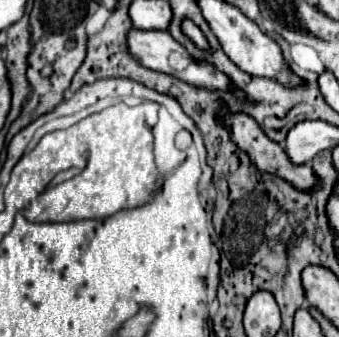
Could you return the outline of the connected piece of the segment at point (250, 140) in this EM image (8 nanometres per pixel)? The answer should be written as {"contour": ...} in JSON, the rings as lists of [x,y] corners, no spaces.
{"contour":[[[229,114],[229,116],[225,116],[223,122],[229,126],[235,144],[237,144],[241,150],[245,150],[245,152],[249,154],[249,158],[253,160],[253,164],[255,164],[261,172],[269,172],[269,174],[281,176],[283,180],[291,182],[295,188],[305,190],[305,192],[311,190],[311,188],[315,188],[317,176],[311,172],[311,166],[309,166],[309,164],[301,164],[301,166],[299,166],[299,164],[293,164],[293,162],[289,160],[287,152],[285,152],[277,142],[269,140],[269,138],[263,134],[263,130],[257,126],[257,122],[251,120],[251,116],[247,116],[247,114]]]}

